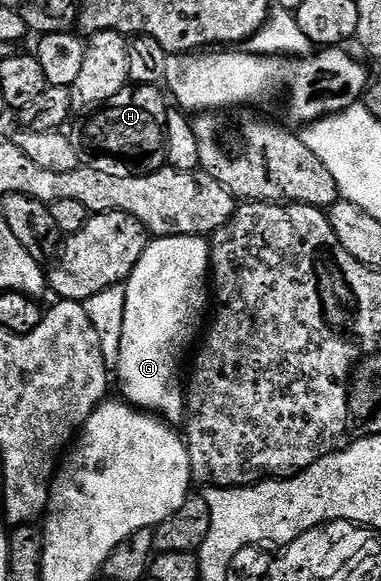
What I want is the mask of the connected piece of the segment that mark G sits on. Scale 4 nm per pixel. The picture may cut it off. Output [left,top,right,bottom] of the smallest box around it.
[114,235,212,425]

